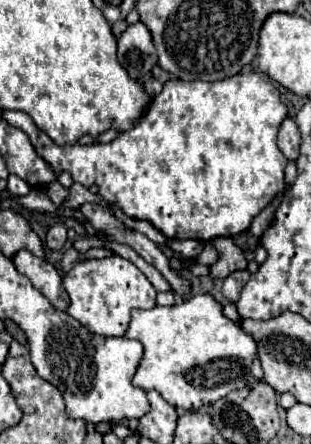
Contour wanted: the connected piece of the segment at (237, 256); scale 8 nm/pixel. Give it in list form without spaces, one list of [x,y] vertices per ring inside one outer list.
[[[216,238],[214,246],[218,250],[218,260],[210,266],[210,278],[226,278],[236,270],[246,268],[244,252],[226,238]]]

